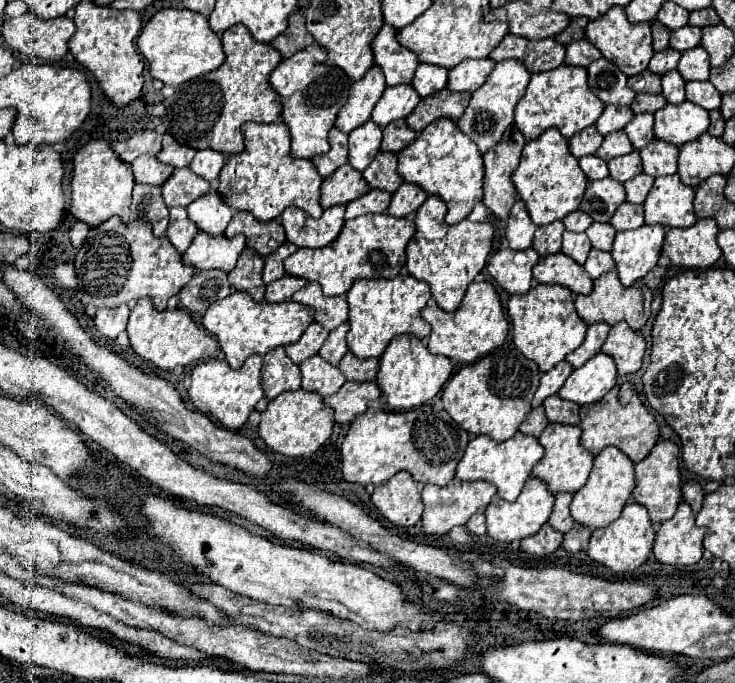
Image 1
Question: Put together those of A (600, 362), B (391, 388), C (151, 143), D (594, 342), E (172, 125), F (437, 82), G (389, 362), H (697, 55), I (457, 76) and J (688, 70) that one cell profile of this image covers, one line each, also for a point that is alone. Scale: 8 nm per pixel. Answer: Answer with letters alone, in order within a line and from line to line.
A
B G
C
D
E
F
H J
I

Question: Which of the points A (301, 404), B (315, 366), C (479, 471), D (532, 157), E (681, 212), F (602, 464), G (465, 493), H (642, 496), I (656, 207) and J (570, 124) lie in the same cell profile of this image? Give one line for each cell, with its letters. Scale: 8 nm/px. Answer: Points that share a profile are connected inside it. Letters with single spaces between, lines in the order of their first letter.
A
B
C
D
E I
F
G
H
J

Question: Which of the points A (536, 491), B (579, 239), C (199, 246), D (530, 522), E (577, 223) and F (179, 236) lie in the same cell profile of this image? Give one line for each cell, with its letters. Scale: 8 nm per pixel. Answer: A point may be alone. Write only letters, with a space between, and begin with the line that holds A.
A D
B
C
E
F

